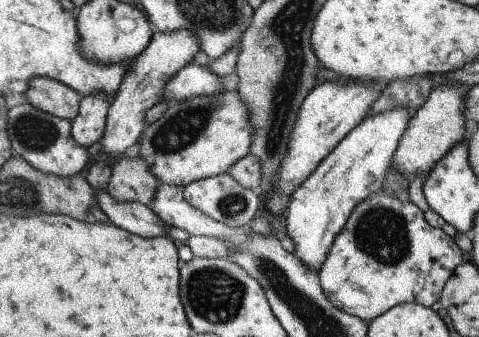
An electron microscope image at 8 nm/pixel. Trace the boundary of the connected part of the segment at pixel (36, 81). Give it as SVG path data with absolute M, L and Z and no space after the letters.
M32 78L32 88L26 90L26 100L38 110L72 122L79 113L82 95L52 78Z

